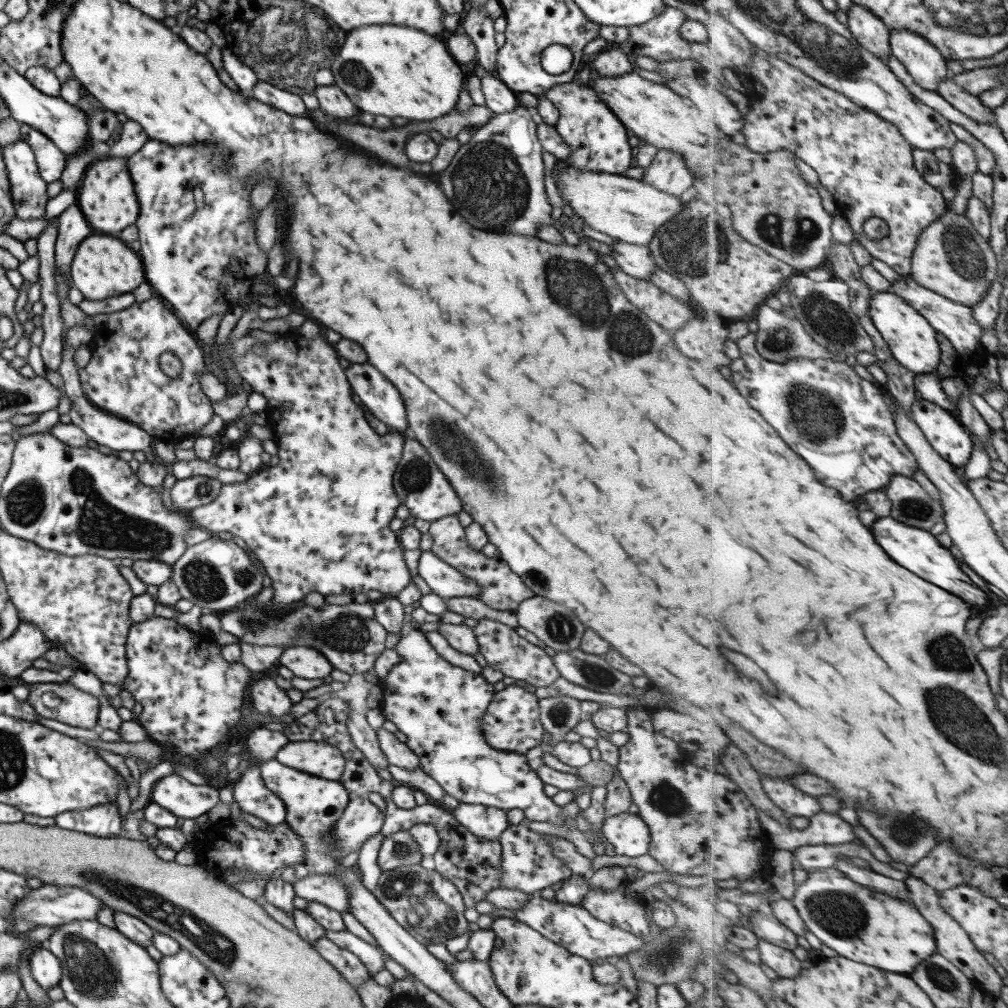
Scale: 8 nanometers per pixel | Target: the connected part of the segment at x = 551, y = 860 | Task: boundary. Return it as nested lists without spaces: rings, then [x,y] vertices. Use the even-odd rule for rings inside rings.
[[[522,823],[509,824],[498,841],[502,847],[500,883],[506,889],[537,894],[542,889],[551,887],[556,882],[565,881],[573,875],[570,867],[552,853],[548,839],[544,839],[542,834],[526,828]]]

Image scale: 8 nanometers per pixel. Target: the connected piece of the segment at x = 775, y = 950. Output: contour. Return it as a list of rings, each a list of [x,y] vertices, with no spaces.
[[[760,938],[759,948],[762,961],[778,972],[780,977],[796,978],[807,966],[795,951],[772,944],[770,940]]]

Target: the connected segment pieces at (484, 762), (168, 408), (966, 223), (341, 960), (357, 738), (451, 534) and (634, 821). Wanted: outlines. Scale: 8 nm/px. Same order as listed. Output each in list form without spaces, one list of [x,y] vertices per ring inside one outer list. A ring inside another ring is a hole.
[[[413,622],[404,624],[400,633],[400,642],[395,648],[400,656],[400,662],[394,664],[386,679],[380,683],[382,689],[380,709],[385,720],[390,720],[400,732],[406,734],[408,740],[405,744],[410,748],[413,757],[419,759],[420,768],[428,776],[432,776],[446,793],[464,804],[482,804],[504,811],[520,808],[530,820],[573,827],[574,820],[562,820],[564,806],[557,805],[552,798],[546,796],[543,791],[545,782],[540,780],[536,771],[530,769],[524,755],[495,750],[485,742],[484,730],[480,728],[480,717],[484,717],[484,711],[492,702],[494,686],[481,674],[449,664],[432,648],[423,632],[419,630],[419,626]]]
[[[150,298],[143,302],[135,302],[131,307],[118,312],[111,312],[108,316],[108,321],[104,322],[103,325],[95,326],[93,336],[88,343],[89,349],[91,350],[90,362],[79,371],[80,384],[83,387],[83,392],[87,396],[91,404],[104,413],[116,416],[119,420],[125,420],[129,423],[134,423],[136,426],[143,428],[150,436],[150,438],[159,437],[160,439],[175,443],[179,440],[184,440],[188,436],[196,437],[196,432],[202,430],[212,417],[214,416],[214,408],[212,407],[211,401],[208,396],[202,391],[202,383],[200,383],[200,374],[204,372],[206,364],[204,363],[204,349],[199,342],[197,335],[190,330],[190,328],[175,315],[172,309],[162,300],[158,298]],[[165,352],[172,352],[174,355],[179,356],[182,361],[182,372],[180,372],[180,378],[170,378],[162,372],[160,368],[160,355]]]
[[[949,210],[948,214],[924,231],[916,247],[910,276],[942,296],[976,308],[988,298],[988,293],[996,284],[999,260],[990,240],[978,232],[968,215]]]
[[[318,938],[312,946],[318,951],[318,954],[320,954],[324,960],[330,962],[354,988],[358,987],[362,981],[373,978],[370,972],[368,972],[368,968],[362,964],[362,960],[360,960],[358,956],[349,950],[336,946],[334,942],[329,943],[326,938]]]
[[[350,709],[348,713],[348,730],[354,745],[365,755],[366,761],[370,762],[376,770],[388,768],[383,751],[380,749],[378,735],[366,720],[366,715]]]
[[[456,515],[444,516],[438,520],[434,520],[434,522],[430,523],[429,532],[432,534],[434,540],[431,551],[438,558],[441,558],[444,562],[456,568],[456,570],[460,570],[466,578],[474,580],[480,586],[480,593],[476,597],[482,600],[487,606],[490,606],[490,608],[515,611],[522,601],[532,598],[535,595],[524,584],[524,581],[510,570],[508,564],[501,558],[489,558],[481,550],[474,550],[468,545],[465,528],[460,525],[460,521],[458,521]]]
[[[626,811],[606,817],[601,831],[604,838],[614,846],[614,852],[620,856],[634,858],[649,851],[651,834],[639,814]]]

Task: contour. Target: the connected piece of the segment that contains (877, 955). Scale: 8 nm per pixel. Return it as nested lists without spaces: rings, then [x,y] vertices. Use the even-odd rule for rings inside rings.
[[[837,867],[809,873],[793,900],[809,930],[850,960],[904,974],[914,972],[924,960],[939,952],[936,930],[914,902],[876,892]]]

